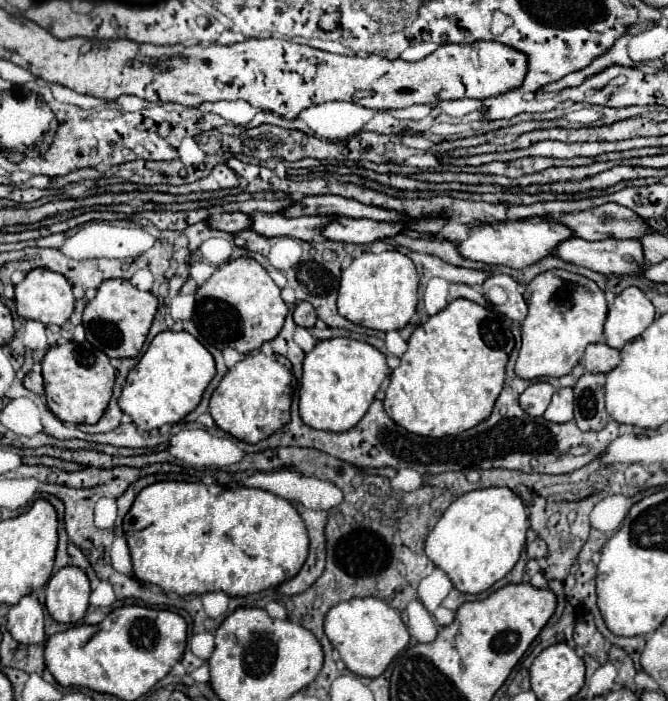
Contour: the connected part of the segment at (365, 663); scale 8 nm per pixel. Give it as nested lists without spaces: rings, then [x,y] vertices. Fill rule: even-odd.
[[[351,598],[333,606],[325,618],[325,634],[339,652],[347,670],[365,678],[381,676],[411,638],[401,614],[379,598]]]

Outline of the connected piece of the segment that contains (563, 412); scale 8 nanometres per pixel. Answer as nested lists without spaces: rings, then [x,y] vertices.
[[[559,388],[553,394],[553,400],[549,404],[549,408],[543,414],[545,420],[549,422],[569,422],[573,420],[573,390],[571,388]]]

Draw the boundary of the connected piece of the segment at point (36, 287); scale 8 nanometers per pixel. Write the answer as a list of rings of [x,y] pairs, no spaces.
[[[33,268],[23,282],[15,284],[15,304],[17,304],[17,314],[29,320],[39,320],[45,326],[49,324],[57,324],[63,326],[71,312],[73,312],[73,292],[71,292],[71,284],[69,280],[65,280],[65,276],[61,276],[59,272],[49,272],[47,268]]]

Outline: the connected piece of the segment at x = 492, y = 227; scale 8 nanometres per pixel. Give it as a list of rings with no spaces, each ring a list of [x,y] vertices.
[[[527,218],[527,220],[507,220],[507,222],[487,222],[475,226],[475,232],[459,242],[459,252],[469,260],[479,260],[485,264],[505,264],[511,268],[525,268],[553,254],[553,248],[561,240],[573,238],[573,232],[565,224],[557,224],[547,218]]]

